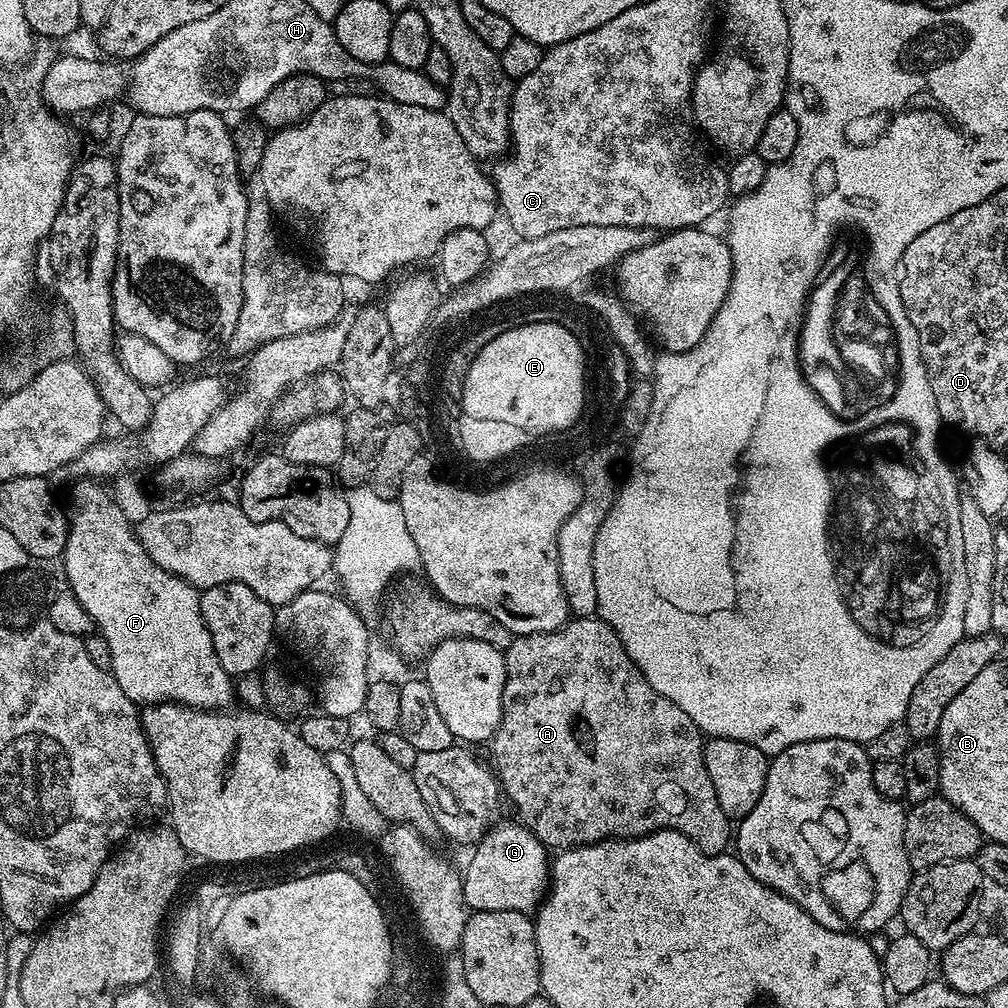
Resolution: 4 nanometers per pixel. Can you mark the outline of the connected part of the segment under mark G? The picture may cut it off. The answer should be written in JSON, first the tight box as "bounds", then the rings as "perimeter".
{"bounds":[464,822,550,913],"perimeter":[[[519,822],[495,828],[496,825],[475,845],[472,860],[464,870],[464,903],[479,912],[512,909],[533,913],[543,903],[550,884],[548,849]]]}

